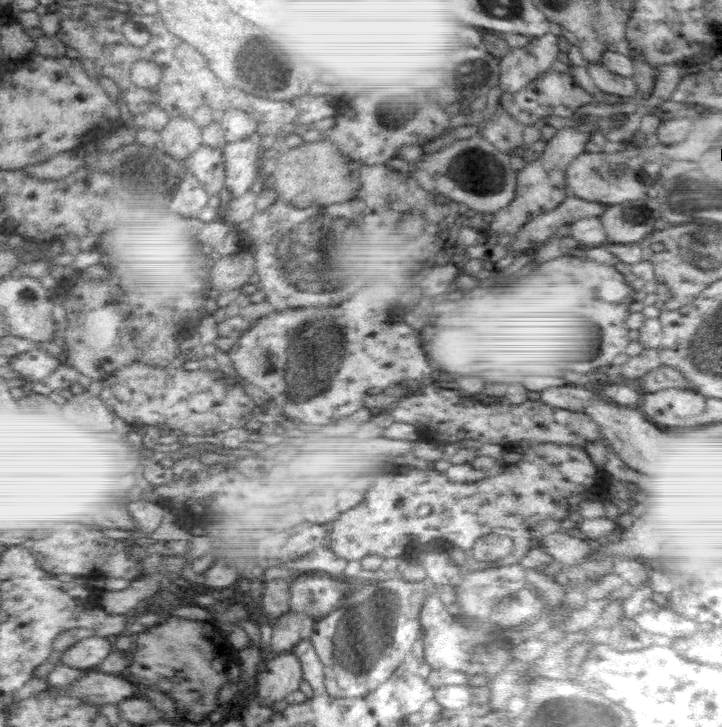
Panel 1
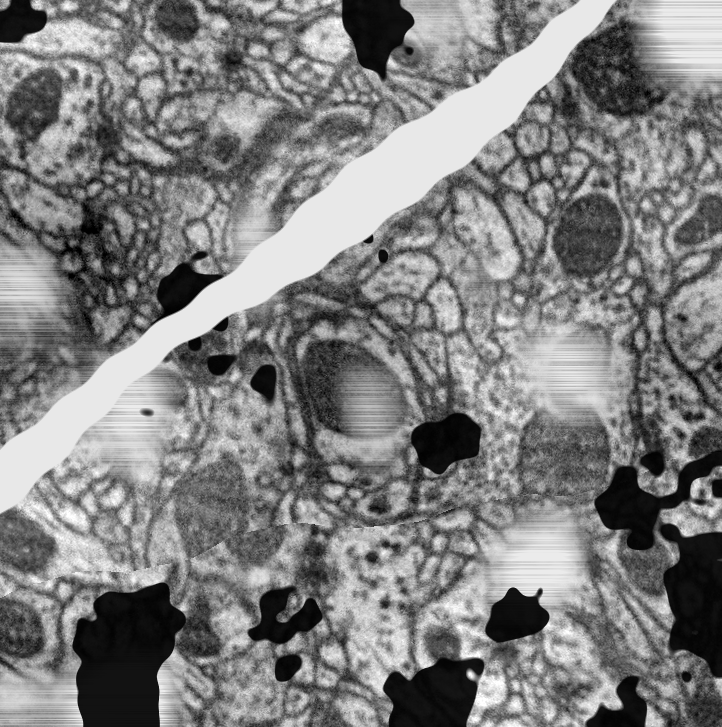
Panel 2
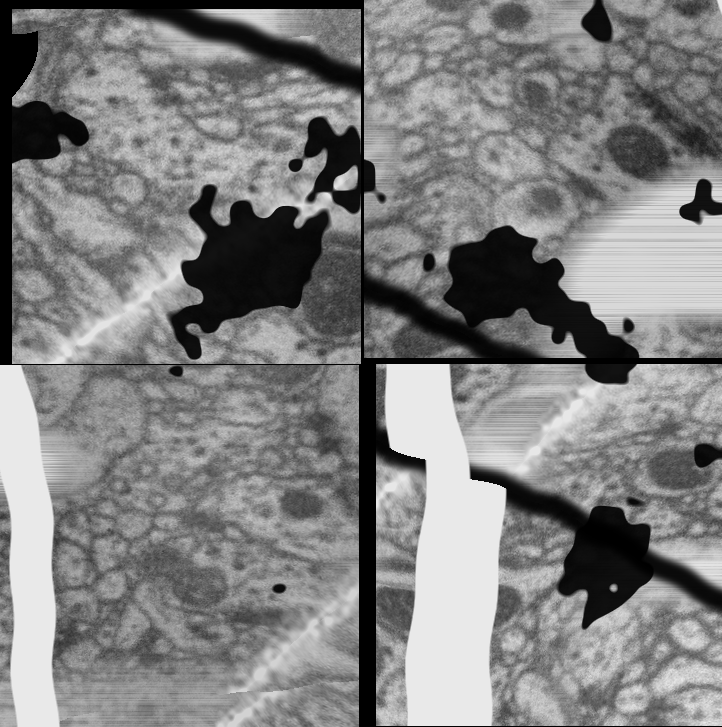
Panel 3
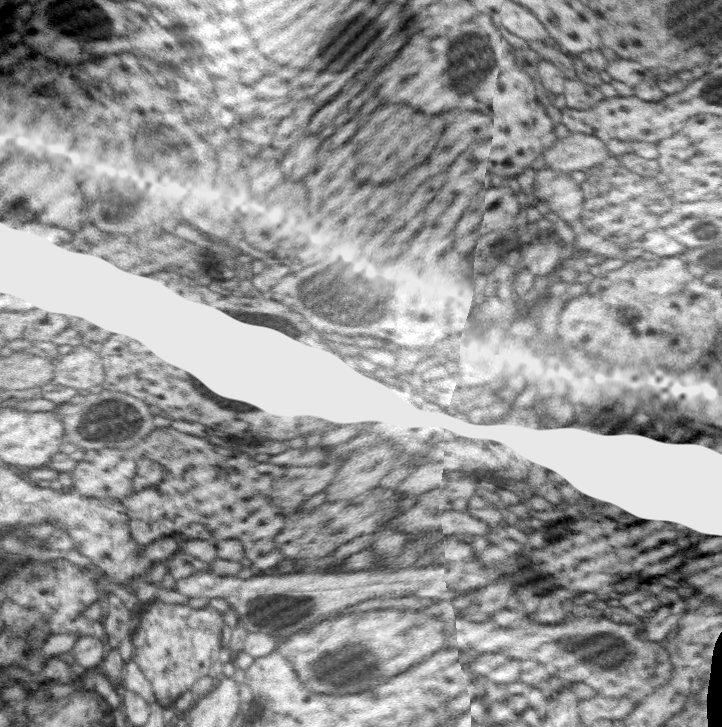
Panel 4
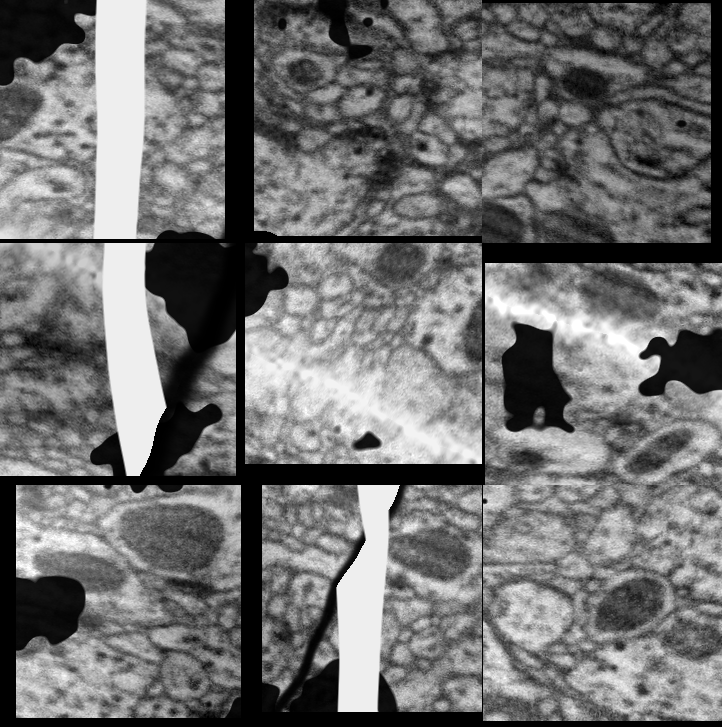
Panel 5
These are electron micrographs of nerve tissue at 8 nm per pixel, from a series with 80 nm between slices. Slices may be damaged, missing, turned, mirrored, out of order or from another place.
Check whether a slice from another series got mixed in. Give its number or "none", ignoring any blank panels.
2

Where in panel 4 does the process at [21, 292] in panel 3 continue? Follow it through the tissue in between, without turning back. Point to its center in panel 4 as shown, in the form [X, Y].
[588, 712]

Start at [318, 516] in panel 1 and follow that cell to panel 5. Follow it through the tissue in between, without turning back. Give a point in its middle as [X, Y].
[182, 677]

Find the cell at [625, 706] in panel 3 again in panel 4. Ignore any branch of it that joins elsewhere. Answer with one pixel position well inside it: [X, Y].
[138, 711]

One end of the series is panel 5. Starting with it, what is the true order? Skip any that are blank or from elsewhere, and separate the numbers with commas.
5, 4, 3, 1

